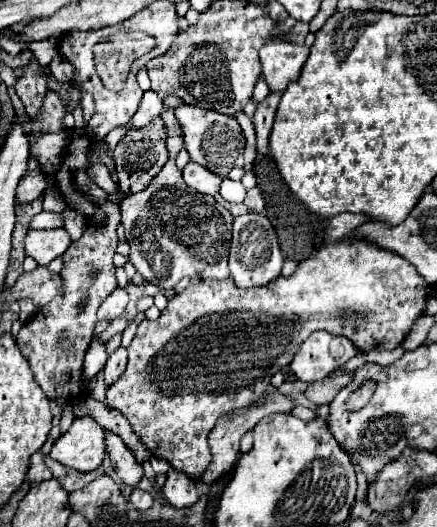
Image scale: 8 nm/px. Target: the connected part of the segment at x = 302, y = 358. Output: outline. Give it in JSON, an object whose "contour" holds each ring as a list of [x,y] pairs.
{"contour":[[[317,330],[301,344],[289,368],[301,382],[311,384],[323,380],[329,372],[337,370],[355,354],[359,352],[351,340]]]}

